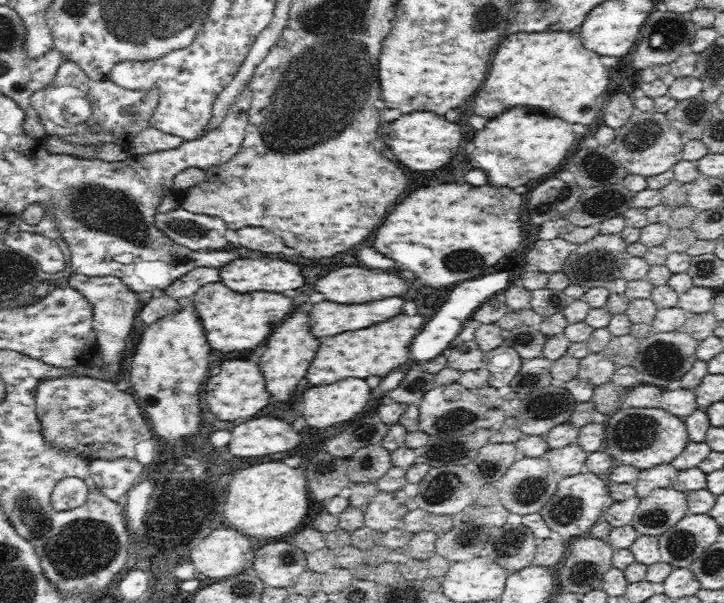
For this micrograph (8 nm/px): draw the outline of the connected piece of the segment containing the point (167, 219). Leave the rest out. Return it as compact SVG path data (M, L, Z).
M182 207L155 214L155 225L166 235L169 236L176 244L185 246L193 251L202 249L220 250L227 245L225 232L228 230L223 218L213 217L210 215L194 214L184 210Z

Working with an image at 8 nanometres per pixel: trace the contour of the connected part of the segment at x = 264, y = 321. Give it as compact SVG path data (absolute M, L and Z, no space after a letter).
M212 282L202 286L197 290L192 302L206 328L208 342L212 344L212 348L222 352L258 346L268 338L268 334L272 334L274 326L282 322L282 316L292 308L292 300L282 294L274 294L274 292L238 294L228 290L228 286L224 286L222 282Z

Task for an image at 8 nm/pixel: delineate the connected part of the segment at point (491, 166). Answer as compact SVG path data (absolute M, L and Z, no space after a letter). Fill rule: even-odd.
M522 106L492 118L480 132L476 132L476 150L468 158L474 168L482 168L486 172L488 184L510 188L526 184L526 195L530 199L534 184L541 184L538 182L540 176L546 174L555 177L556 173L560 172L560 169L556 171L556 168L570 154L574 142L576 134L572 132L572 126L568 122L546 110L528 110ZM534 178L538 178L538 181Z

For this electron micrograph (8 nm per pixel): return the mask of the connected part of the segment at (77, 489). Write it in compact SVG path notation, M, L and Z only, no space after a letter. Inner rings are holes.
M77 476L59 480L51 494L51 506L56 512L66 512L82 507L88 499L87 484Z

